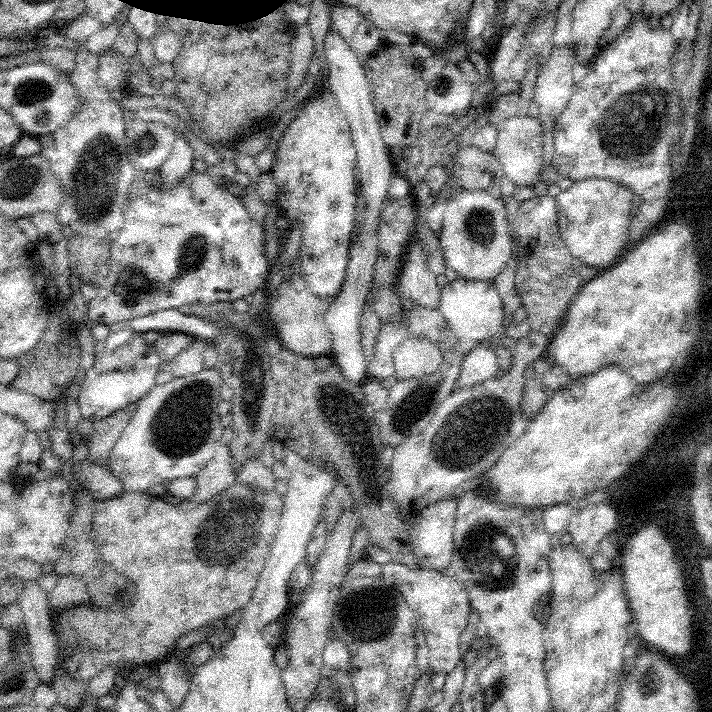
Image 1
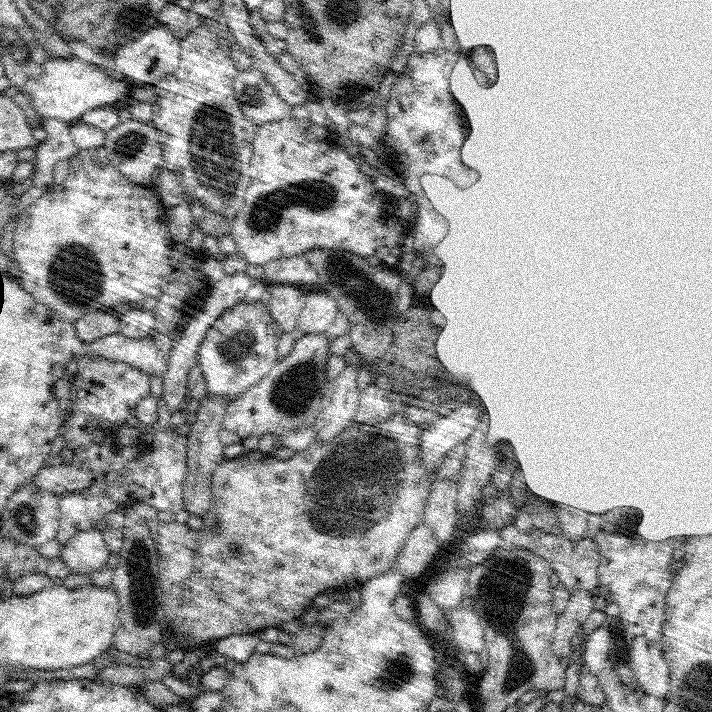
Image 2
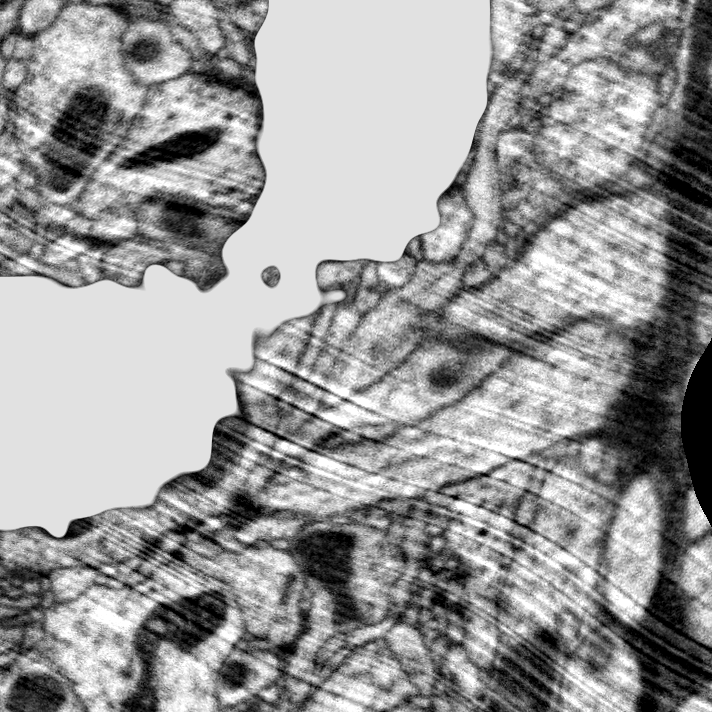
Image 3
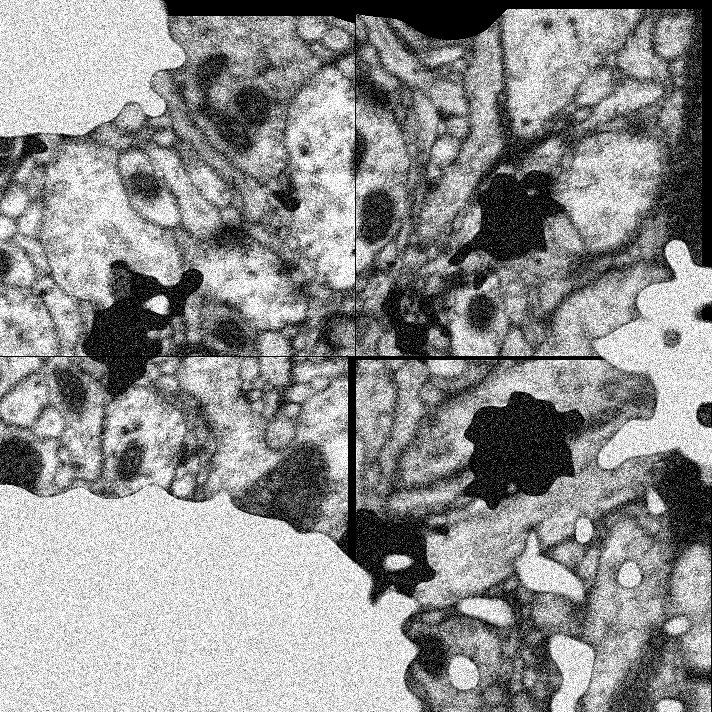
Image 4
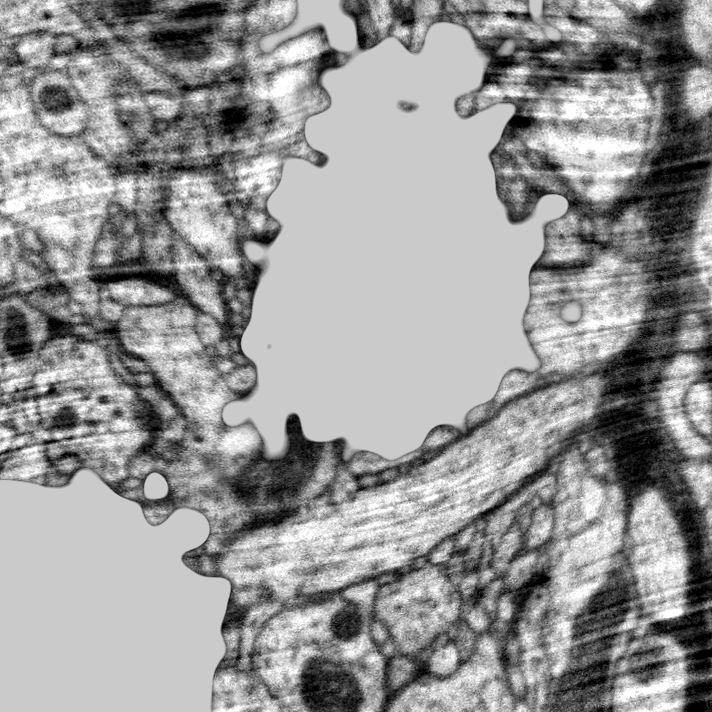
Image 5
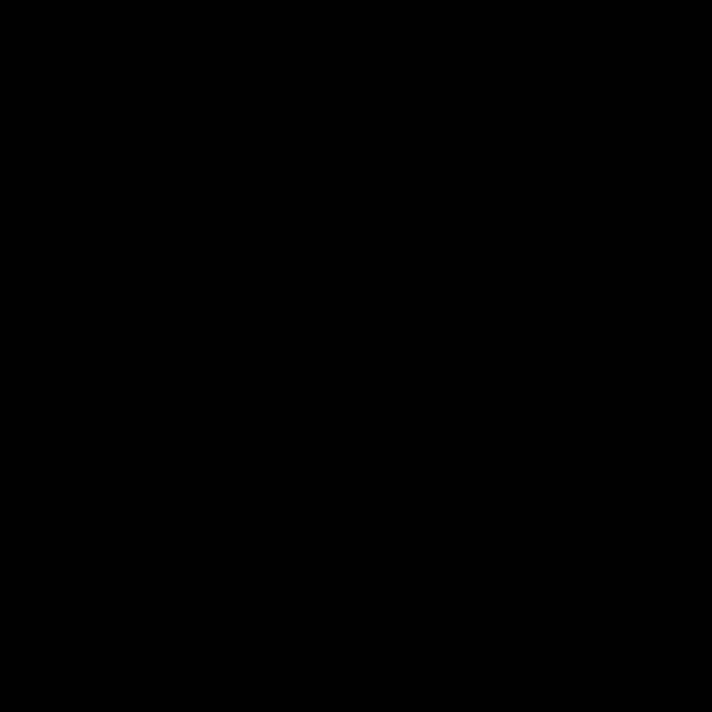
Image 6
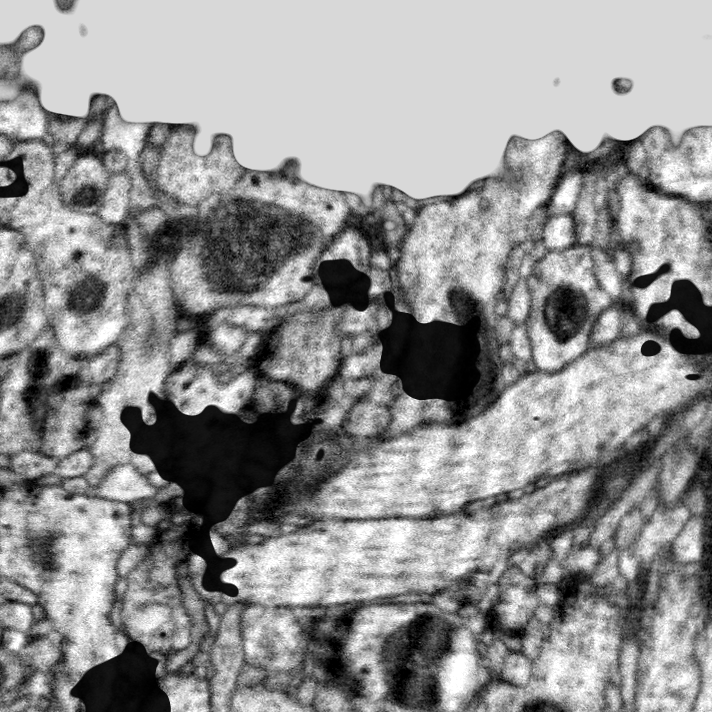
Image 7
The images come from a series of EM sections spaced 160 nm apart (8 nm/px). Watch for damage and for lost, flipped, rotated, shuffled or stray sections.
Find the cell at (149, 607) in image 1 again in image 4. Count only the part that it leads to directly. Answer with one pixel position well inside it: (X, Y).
(257, 504)

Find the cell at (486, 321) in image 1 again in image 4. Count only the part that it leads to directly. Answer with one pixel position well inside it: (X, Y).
(474, 308)

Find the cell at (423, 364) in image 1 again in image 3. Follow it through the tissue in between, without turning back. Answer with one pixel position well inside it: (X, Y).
(395, 267)

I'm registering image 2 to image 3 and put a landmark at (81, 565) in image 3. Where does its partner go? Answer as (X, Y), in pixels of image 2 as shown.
(240, 629)

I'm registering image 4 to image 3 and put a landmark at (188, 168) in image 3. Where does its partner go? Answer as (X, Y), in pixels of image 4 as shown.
(236, 308)

